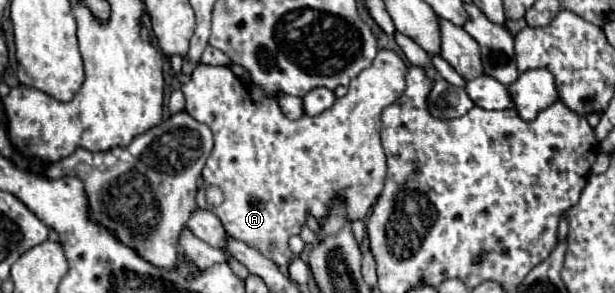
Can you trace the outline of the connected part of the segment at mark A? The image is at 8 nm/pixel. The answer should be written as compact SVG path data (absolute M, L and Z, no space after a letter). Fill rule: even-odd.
M379 51L373 65L359 73L355 81L351 81L347 95L337 99L331 109L315 117L303 115L301 119L291 121L279 107L279 99L283 97L281 93L267 95L255 83L249 83L245 91L245 81L241 77L235 77L229 67L211 67L199 63L191 73L191 81L181 85L187 103L185 111L199 123L205 123L215 135L215 147L203 167L203 187L197 191L197 207L215 213L233 239L257 249L279 267L289 265L293 255L287 241L291 235L299 235L301 227L307 221L307 215L323 223L331 211L331 203L341 201L349 221L367 217L369 209L383 189L387 171L385 151L379 137L381 111L391 105L403 93L403 89L405 63L393 51ZM209 185L217 185L225 193L225 201L219 207L205 203L205 189Z

